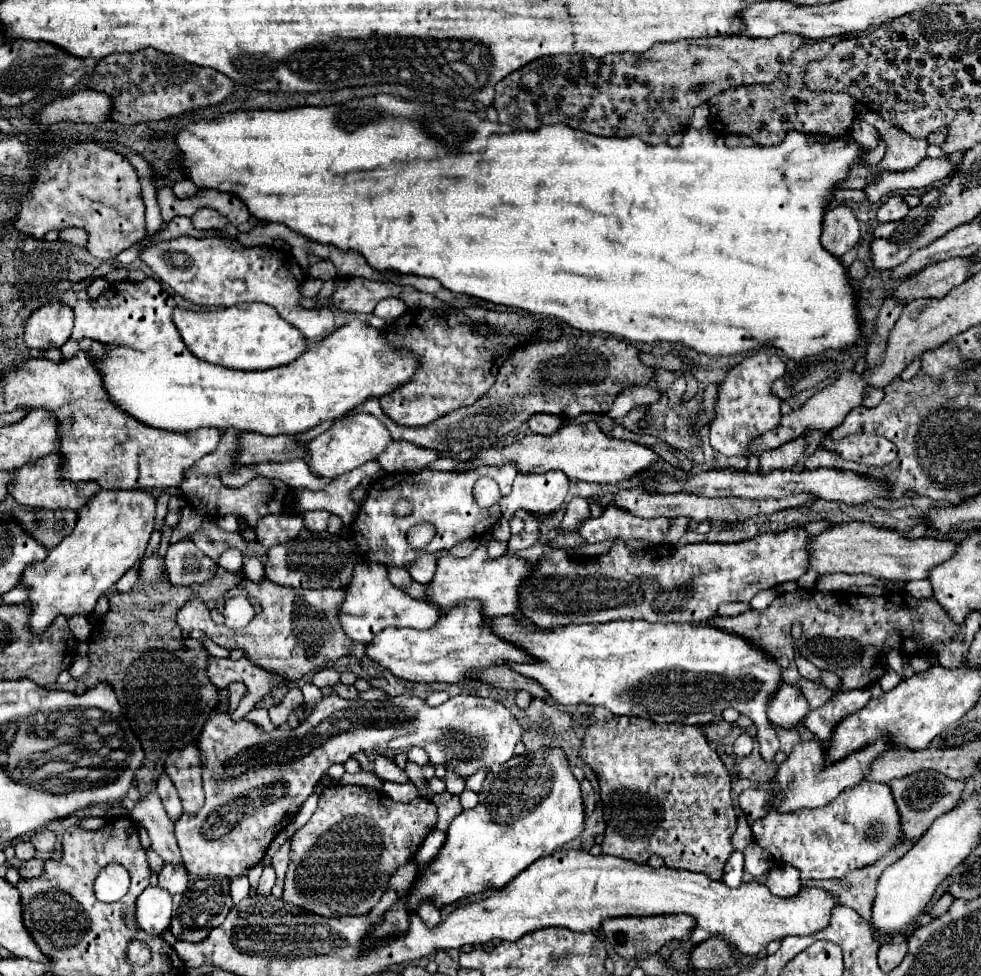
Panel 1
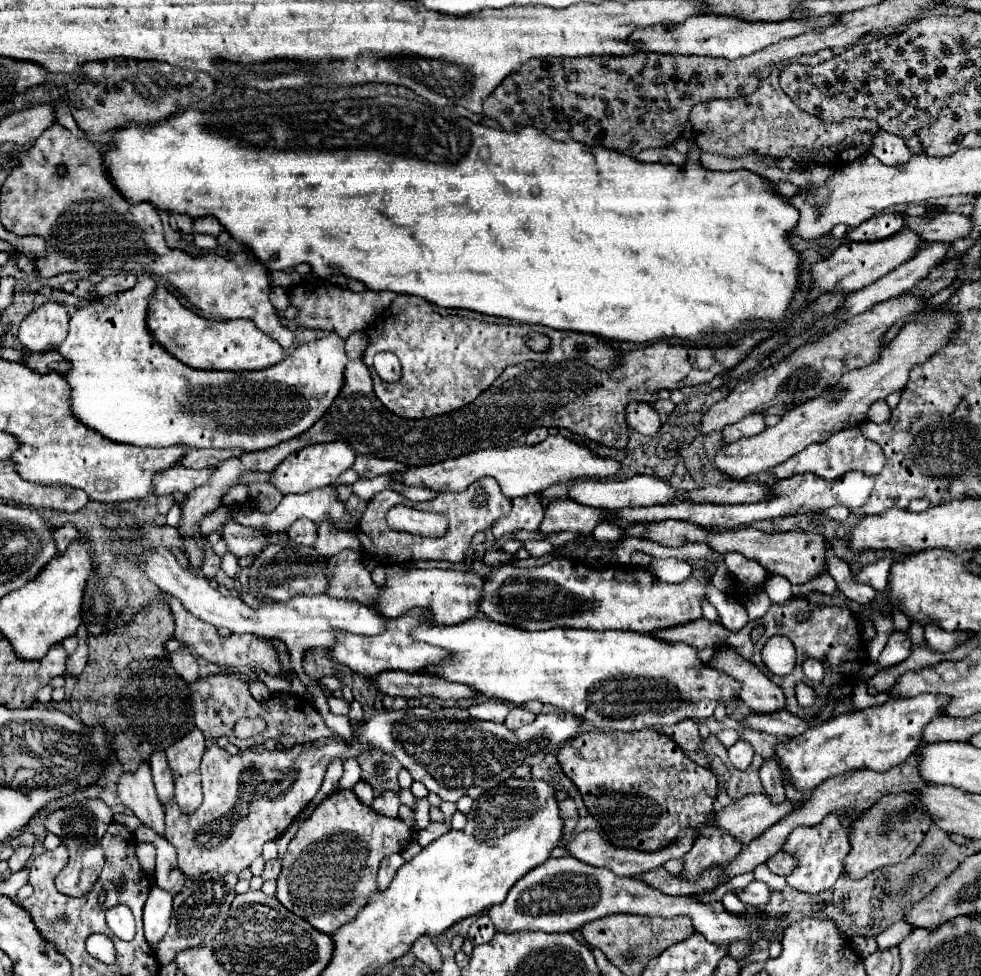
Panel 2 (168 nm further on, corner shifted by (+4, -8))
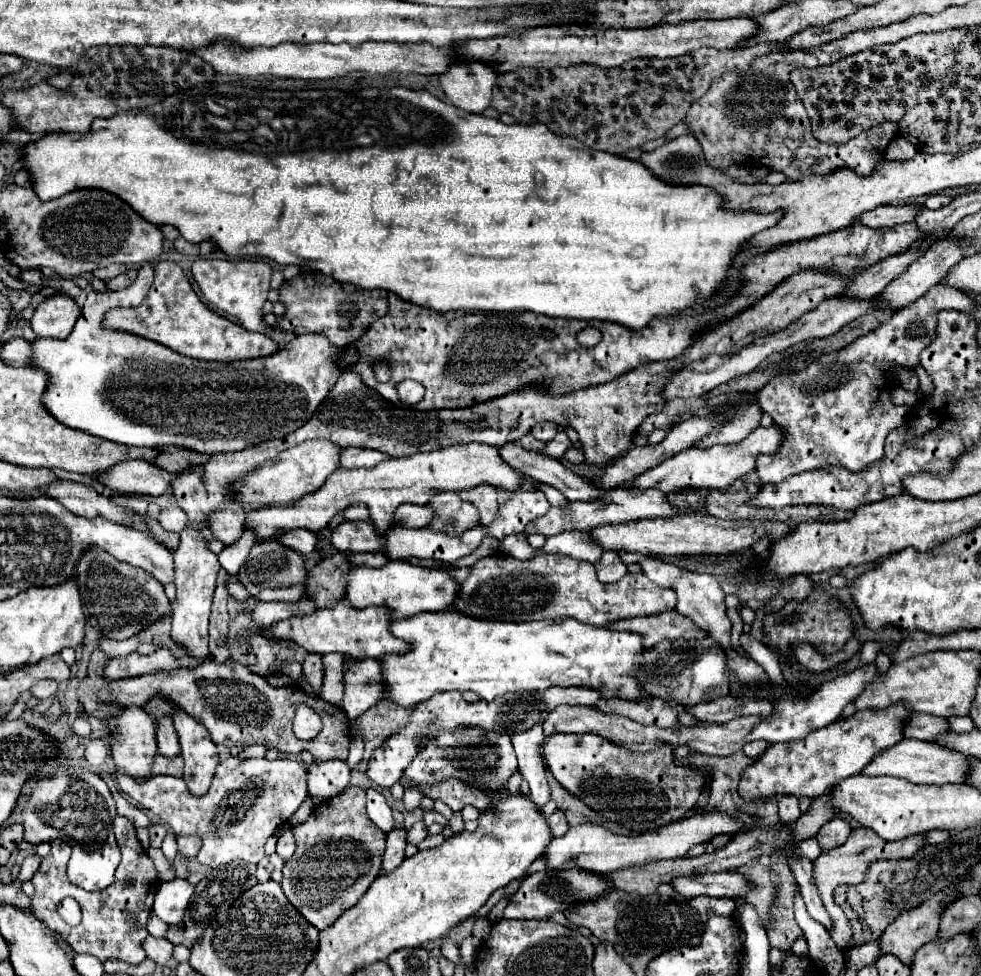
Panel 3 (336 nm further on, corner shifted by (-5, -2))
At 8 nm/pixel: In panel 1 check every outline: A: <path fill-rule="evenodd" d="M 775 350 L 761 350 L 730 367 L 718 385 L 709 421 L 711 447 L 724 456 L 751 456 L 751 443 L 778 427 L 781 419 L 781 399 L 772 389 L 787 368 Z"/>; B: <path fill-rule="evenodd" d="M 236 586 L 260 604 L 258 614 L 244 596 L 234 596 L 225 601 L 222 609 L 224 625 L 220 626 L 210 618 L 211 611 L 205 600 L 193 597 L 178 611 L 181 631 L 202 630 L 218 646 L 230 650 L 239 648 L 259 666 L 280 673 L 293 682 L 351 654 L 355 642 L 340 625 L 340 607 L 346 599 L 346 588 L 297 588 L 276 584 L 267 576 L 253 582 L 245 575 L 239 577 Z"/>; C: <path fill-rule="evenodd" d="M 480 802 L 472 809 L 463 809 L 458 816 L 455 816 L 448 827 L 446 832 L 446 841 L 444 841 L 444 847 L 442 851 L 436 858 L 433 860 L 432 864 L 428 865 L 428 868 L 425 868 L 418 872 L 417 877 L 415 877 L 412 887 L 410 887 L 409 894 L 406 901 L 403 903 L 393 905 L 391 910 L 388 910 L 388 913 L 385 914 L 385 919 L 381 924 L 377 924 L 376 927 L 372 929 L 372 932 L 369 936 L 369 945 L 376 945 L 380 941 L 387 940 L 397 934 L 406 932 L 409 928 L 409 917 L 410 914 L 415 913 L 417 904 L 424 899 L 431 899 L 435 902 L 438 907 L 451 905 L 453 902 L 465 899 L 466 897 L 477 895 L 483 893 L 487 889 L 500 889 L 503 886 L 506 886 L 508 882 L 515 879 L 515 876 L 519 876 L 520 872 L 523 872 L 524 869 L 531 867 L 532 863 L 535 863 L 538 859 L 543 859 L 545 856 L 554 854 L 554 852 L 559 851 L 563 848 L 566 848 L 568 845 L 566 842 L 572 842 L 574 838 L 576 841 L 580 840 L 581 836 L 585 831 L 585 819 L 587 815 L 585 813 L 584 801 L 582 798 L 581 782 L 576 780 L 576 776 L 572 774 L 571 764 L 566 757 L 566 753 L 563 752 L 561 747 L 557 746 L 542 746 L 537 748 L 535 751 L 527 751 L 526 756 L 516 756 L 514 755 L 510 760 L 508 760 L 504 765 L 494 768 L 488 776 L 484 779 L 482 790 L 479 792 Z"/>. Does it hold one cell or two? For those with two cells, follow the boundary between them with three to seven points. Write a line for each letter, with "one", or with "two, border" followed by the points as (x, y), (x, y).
A: one
B: two, border (254, 613), (248, 623), (241, 628), (228, 628), (224, 625)
C: one

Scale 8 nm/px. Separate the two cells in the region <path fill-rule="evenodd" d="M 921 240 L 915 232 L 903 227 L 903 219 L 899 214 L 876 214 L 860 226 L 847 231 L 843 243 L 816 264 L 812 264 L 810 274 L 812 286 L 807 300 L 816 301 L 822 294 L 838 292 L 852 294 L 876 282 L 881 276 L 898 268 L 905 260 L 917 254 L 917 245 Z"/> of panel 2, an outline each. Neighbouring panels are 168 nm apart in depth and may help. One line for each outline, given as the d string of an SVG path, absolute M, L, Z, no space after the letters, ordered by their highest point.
M876 214L860 226L851 228L844 237L845 241L872 243L887 240L902 231L903 219L899 214Z
M902 227L902 231L898 234L878 242L861 243L843 240L843 243L831 251L827 258L812 264L810 268L812 286L810 286L810 296L807 300L816 301L818 296L830 292L848 295L866 288L881 276L898 268L905 260L913 258L917 254L917 245L922 241L915 232L911 232L909 228L905 227Z

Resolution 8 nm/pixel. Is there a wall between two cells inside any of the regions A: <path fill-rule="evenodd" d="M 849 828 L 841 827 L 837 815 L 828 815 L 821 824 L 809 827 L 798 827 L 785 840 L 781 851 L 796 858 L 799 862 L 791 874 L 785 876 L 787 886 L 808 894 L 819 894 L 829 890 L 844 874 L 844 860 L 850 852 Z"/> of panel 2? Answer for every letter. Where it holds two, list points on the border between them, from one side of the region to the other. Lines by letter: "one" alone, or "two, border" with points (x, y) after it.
A: one

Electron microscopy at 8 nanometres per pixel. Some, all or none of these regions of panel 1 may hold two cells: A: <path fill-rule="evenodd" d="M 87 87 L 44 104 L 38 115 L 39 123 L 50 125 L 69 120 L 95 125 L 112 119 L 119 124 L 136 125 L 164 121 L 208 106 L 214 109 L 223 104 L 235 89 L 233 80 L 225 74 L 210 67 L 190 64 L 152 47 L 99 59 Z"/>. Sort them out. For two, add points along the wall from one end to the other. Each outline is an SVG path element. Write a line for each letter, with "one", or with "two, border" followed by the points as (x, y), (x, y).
A: two, border (88, 88), (102, 90), (111, 97), (111, 118)

